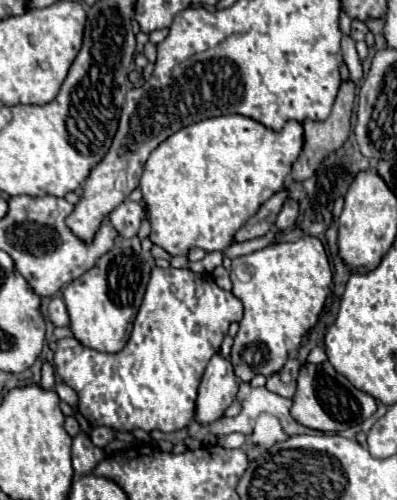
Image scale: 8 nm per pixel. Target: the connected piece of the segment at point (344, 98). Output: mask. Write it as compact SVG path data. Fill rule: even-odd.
M347 81L341 85L339 89L339 95L337 95L337 101L333 105L333 111L331 115L321 121L321 123L313 123L313 121L305 121L303 123L303 129L305 129L305 145L303 145L303 151L299 155L299 159L295 161L293 165L293 171L291 171L291 177L295 183L303 183L305 179L313 177L315 171L321 167L321 163L325 161L327 155L331 155L333 151L337 151L349 137L349 127L351 127L351 113L353 113L353 101L355 101L355 83L353 81Z

